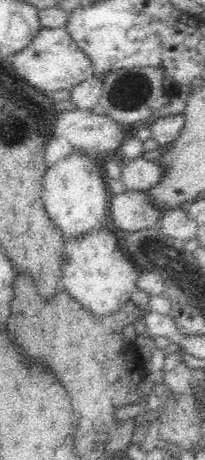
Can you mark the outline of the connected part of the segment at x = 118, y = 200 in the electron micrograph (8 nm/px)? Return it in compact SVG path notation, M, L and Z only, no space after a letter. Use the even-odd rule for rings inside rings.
M145 192L109 194L110 213L118 233L132 233L159 225L162 211L150 206Z

